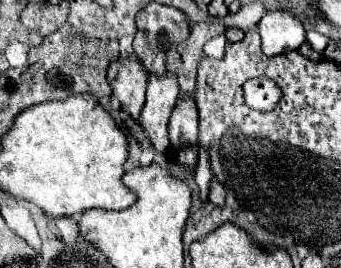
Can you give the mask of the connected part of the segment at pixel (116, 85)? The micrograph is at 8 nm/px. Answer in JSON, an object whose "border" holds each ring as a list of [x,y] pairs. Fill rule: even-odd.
{"border":[[[134,55],[118,57],[108,67],[106,79],[112,87],[112,95],[120,103],[120,109],[126,111],[132,119],[138,119],[144,107],[144,95],[148,83],[148,73],[142,67],[142,63]]]}

